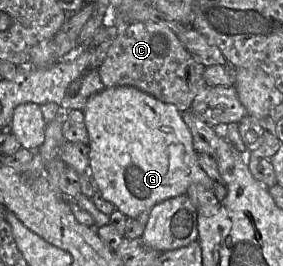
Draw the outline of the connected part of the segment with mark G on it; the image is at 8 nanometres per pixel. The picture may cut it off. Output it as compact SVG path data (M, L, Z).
M116 86L89 97L83 113L89 134L90 173L103 198L127 217L138 217L166 199L186 194L194 183L213 190L214 181L201 168L190 129L174 104L163 102L132 86Z

